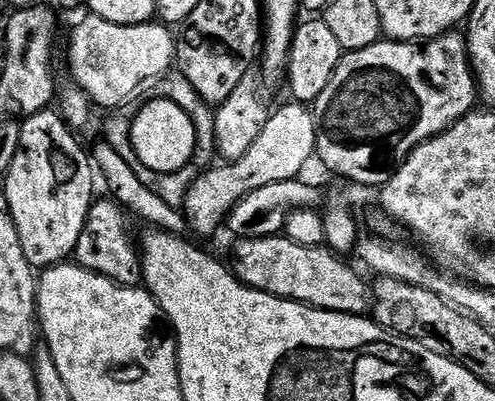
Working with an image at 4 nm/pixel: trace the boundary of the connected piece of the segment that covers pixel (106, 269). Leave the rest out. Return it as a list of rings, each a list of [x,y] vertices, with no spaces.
[[[112,198],[100,200],[89,205],[89,213],[85,225],[78,234],[72,259],[80,268],[91,270],[108,280],[114,280],[125,288],[138,287],[142,283],[141,257],[138,245],[129,237],[129,228],[125,225],[126,213]]]

